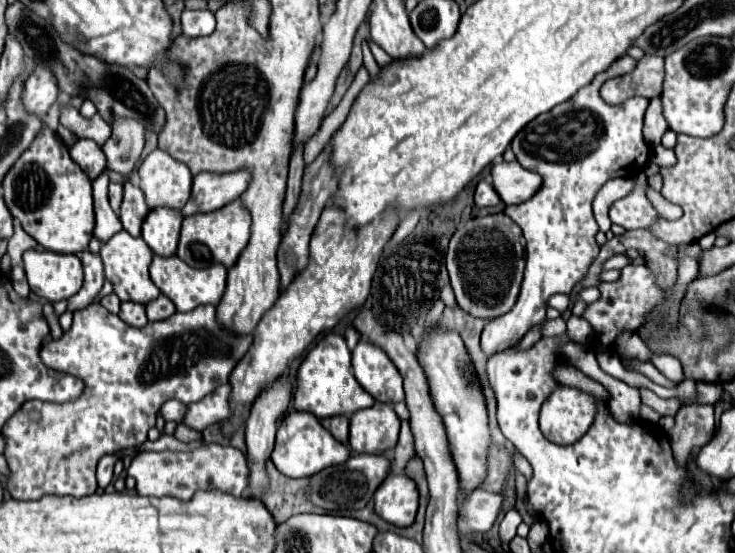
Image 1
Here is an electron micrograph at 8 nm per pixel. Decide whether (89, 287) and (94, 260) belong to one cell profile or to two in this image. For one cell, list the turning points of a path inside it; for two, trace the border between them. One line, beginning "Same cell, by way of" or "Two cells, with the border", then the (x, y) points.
Same cell, by way of (91, 287), (99, 282)

